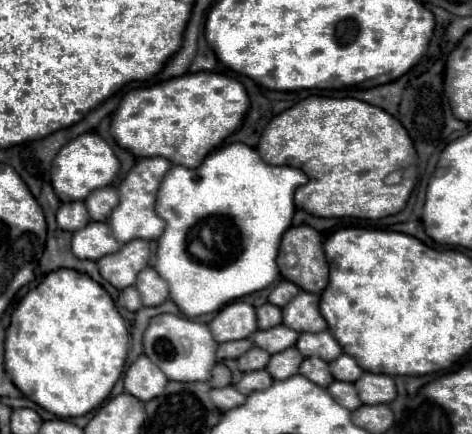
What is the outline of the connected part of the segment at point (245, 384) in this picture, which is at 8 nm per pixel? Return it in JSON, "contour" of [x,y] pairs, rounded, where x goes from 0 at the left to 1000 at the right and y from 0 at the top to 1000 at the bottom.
{"contour":[[[540,853],[540,857],[519,857],[511,880],[498,894],[506,894],[506,903],[515,903],[523,912],[523,908],[532,908],[540,899],[561,899],[574,885],[578,885],[578,871],[574,871],[574,862],[566,853]]]}

